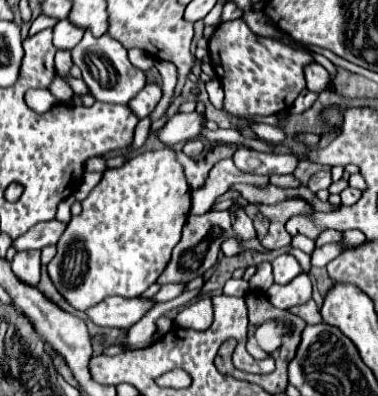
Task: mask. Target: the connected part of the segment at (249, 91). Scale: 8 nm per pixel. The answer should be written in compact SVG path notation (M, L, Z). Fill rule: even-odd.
M229 20L217 26L209 38L209 56L225 90L223 108L233 116L271 116L289 110L297 94L305 88L303 66L313 60L307 52L251 32L243 20Z

